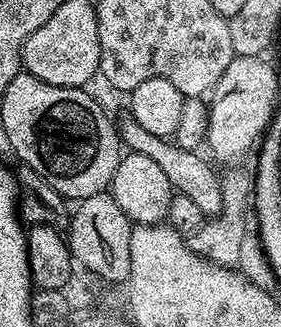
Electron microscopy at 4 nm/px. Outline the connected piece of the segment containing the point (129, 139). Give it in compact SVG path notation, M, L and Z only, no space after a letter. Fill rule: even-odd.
M125 119L124 122L121 120L118 125L118 132L121 142L131 152L150 155L150 159L154 159L154 163L158 163L158 167L162 167L166 179L170 179L173 190L176 193L186 195L186 199L192 200L203 211L205 218L211 219L217 216L220 210L224 208L220 187L222 177L219 172L216 174L212 170L213 162L207 156L204 156L205 158L199 157L201 154L197 150L178 147L175 140L150 135L150 131L146 131L141 124L131 119Z

